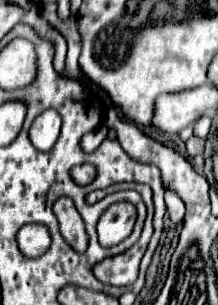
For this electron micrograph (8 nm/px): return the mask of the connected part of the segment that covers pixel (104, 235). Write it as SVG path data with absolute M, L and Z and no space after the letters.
M113 203L107 211L99 217L97 233L99 243L103 247L113 247L127 239L133 231L133 223L137 219L137 211L131 203Z

